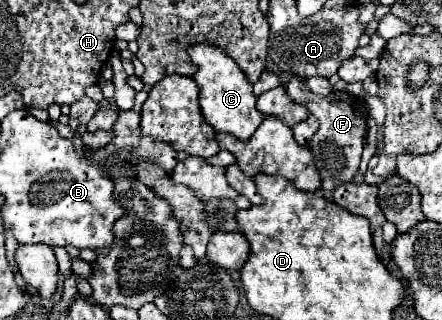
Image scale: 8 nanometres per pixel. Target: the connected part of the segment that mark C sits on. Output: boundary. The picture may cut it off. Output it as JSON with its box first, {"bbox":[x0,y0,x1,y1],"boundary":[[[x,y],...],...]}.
{"bbox":[188,45,264,141],"boundary":[[[192,45],[192,49],[188,49],[188,55],[192,63],[198,65],[198,73],[192,79],[200,87],[200,107],[204,119],[214,127],[216,133],[232,133],[240,141],[248,141],[264,121],[264,115],[256,109],[252,83],[246,79],[240,67],[214,45]]]}

